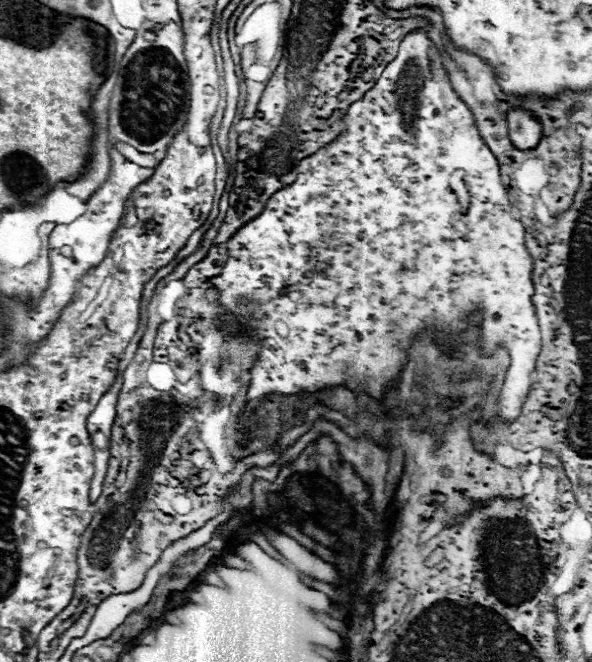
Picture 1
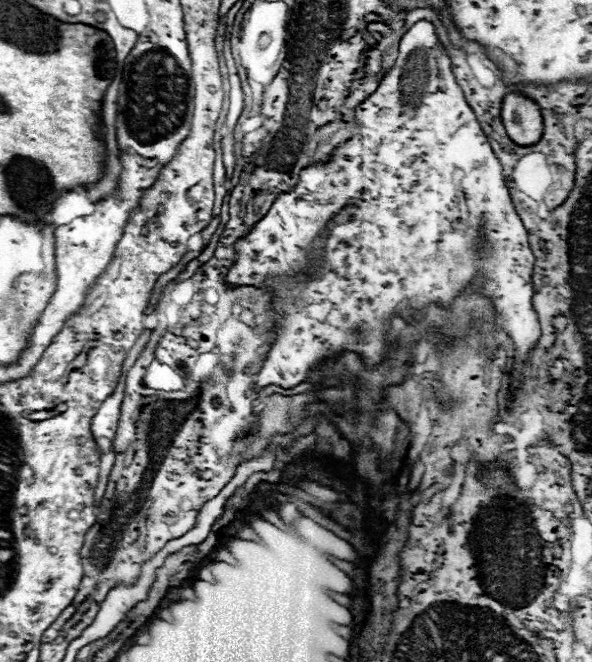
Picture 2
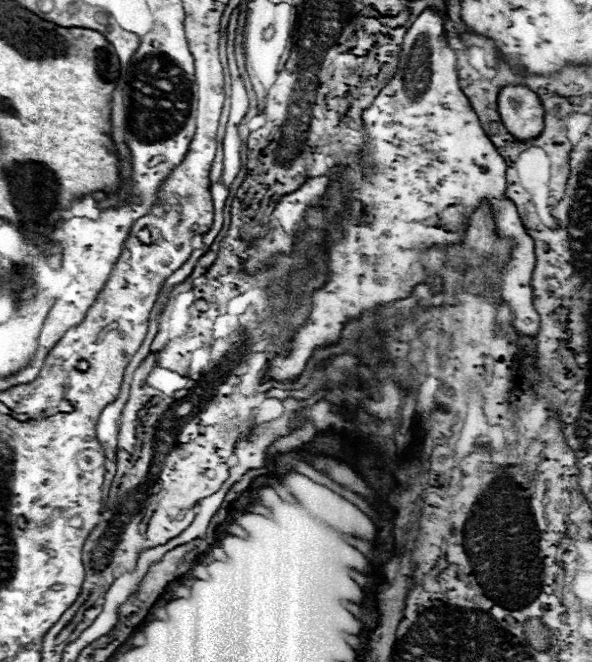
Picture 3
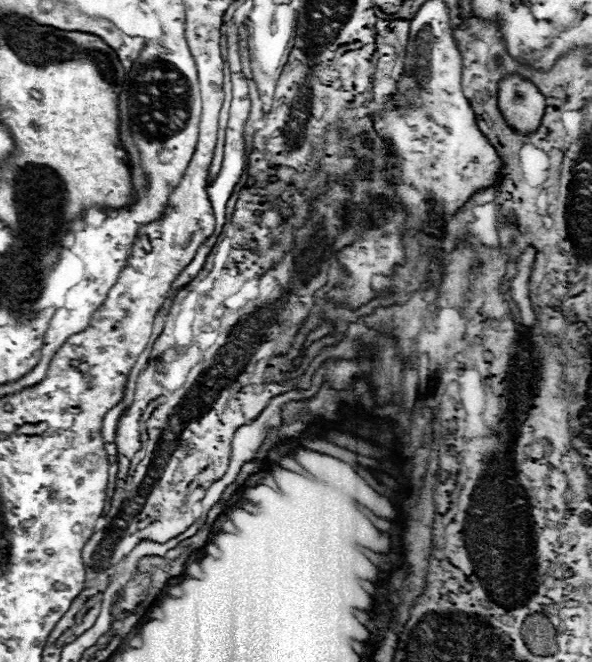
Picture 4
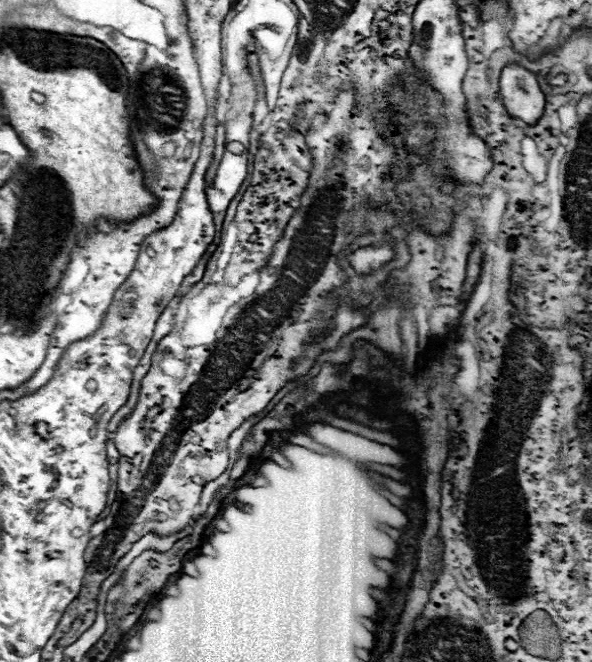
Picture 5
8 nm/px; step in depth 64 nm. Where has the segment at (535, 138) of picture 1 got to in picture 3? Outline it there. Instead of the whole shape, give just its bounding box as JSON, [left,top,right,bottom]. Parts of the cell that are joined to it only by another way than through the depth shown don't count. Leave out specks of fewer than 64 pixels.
[498,86,542,140]

